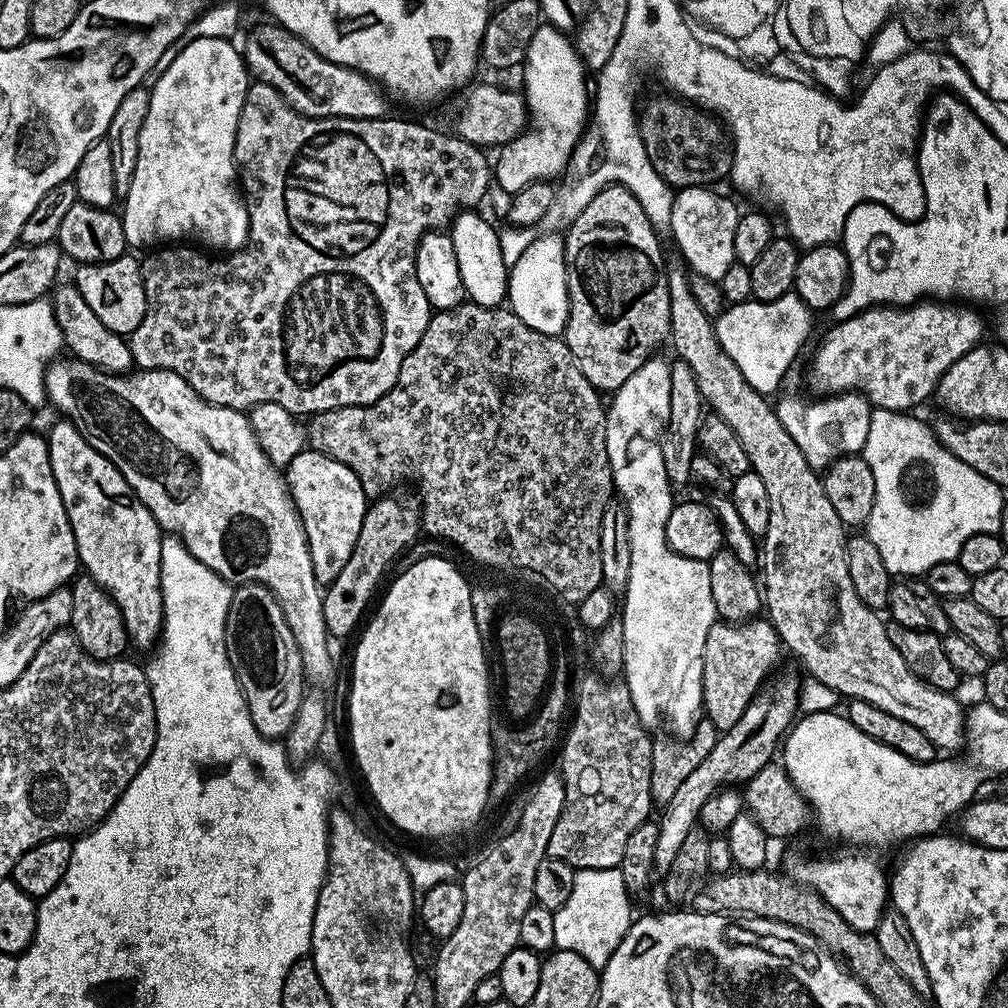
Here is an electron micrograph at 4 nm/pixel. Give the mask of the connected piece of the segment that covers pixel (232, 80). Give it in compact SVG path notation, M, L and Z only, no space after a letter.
M197 37L186 44L150 89L150 110L138 138L138 166L134 166L130 190L122 200L129 249L195 242L205 249L217 248L220 251L217 253L231 254L247 244L248 206L238 183L234 146L250 73L241 49L234 44L231 39L222 37Z

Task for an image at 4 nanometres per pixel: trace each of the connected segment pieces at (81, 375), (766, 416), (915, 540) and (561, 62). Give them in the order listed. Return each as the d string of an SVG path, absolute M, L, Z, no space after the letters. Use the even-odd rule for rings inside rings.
M57 358L48 365L44 371L44 391L49 405L60 411L61 417L72 421L72 424L86 438L94 450L98 450L122 475L124 481L132 488L132 494L140 499L150 510L150 514L156 523L160 525L165 533L175 534L180 537L181 542L198 558L198 562L206 565L211 572L217 572L223 580L227 580L233 586L242 584L261 584L266 586L278 598L282 606L282 614L286 614L286 626L290 626L290 634L294 634L294 642L298 642L298 650L302 654L302 666L304 675L309 681L316 684L324 684L336 672L336 664L332 661L332 644L328 631L326 630L326 618L322 618L322 586L316 581L314 566L308 549L308 539L304 533L304 523L300 521L300 515L296 509L296 503L288 492L288 481L282 475L281 469L266 458L262 446L258 442L256 432L252 429L251 419L243 411L235 408L223 408L217 404L208 404L191 388L184 379L170 370L161 368L149 368L147 370L136 370L131 374L117 374L115 372L103 372L92 364L87 364L75 358Z
M669 263L668 269L668 289L670 290L670 344L676 347L676 352L683 363L690 366L690 370L694 370L694 380L698 382L698 390L704 398L704 403L711 411L718 414L718 418L722 418L722 422L726 422L726 426L730 426L734 430L734 434L738 438L738 442L742 442L742 450L746 450L746 458L748 459L748 467L751 471L758 474L758 478L762 478L763 484L766 486L766 494L770 494L770 522L766 526L762 537L762 564L764 560L764 580L762 576L762 604L766 609L767 619L776 627L776 632L780 635L780 643L785 649L788 648L794 655L800 656L800 664L808 671L807 675L811 679L822 682L822 686L826 686L830 690L834 690L841 697L851 698L853 700L865 700L874 706L878 706L878 710L886 710L886 714L894 714L894 718L902 718L902 722L910 722L910 726L918 726L918 730L922 730L922 734L926 734L926 738L930 738L930 742L934 742L937 750L944 748L956 748L965 743L966 740L966 708L965 705L960 705L957 698L951 692L943 692L934 686L930 686L925 680L920 680L910 670L910 666L906 666L906 662L902 658L902 654L898 654L898 650L894 650L894 642L890 642L888 637L888 629L885 621L880 621L875 611L868 608L862 602L862 598L858 598L858 590L854 590L854 582L850 582L850 566L848 565L848 546L846 543L846 525L838 518L838 514L834 511L834 506L830 503L830 498L826 498L826 490L824 489L824 481L818 475L817 469L810 466L810 462L806 462L806 457L802 455L802 450L798 450L798 442L794 442L794 438L790 438L790 434L786 434L786 426L782 426L782 422L778 418L775 407L765 397L758 394L758 390L754 390L754 386L750 386L750 382L746 382L746 378L742 378L742 370L738 370L738 366L734 366L734 362L730 358L730 354L726 354L726 350L722 350L722 346L716 337L716 326L713 317L706 314L706 310L702 310L702 306L698 306L698 298L694 298L692 293L692 282L690 272L683 263Z
M873 407L870 414L870 434L866 438L864 461L876 475L876 511L874 539L886 570L896 578L920 578L942 562L959 561L962 542L974 534L996 534L1000 531L1005 493L990 482L974 466L966 466L962 458L954 458L946 446L920 420L908 412L895 412Z
M541 26L530 40L522 63L524 70L524 88L522 95L528 106L530 117L530 130L521 132L518 138L503 145L499 149L500 157L494 160L494 180L497 185L501 184L509 190L524 188L527 184L536 181L551 181L552 176L563 177L570 164L572 151L580 143L586 125L590 120L590 80L587 80L584 61L576 53L576 45L571 39L568 40L556 28Z

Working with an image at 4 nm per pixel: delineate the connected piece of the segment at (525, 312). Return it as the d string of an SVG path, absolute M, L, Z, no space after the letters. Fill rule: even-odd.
M537 235L526 254L511 265L506 304L526 326L547 336L563 333L568 321L568 263L564 260L564 242L559 235Z

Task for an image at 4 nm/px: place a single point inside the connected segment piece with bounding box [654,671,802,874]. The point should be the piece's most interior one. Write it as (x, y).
(739, 753)

